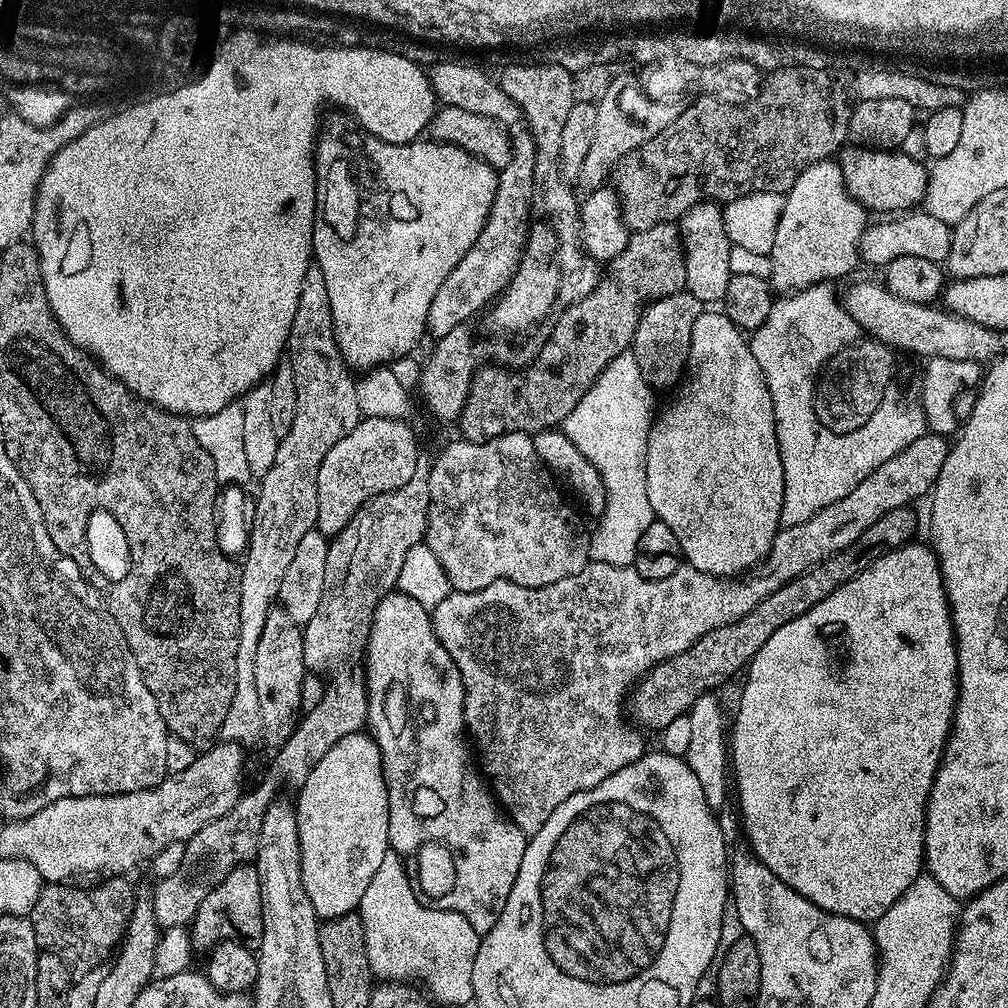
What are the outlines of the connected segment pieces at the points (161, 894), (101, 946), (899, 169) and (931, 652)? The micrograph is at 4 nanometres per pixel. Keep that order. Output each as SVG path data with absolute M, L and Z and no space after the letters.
M272 782L255 785L248 791L241 795L233 808L222 814L222 818L214 818L214 822L202 826L198 834L186 841L182 866L178 866L178 870L174 870L170 878L155 885L157 888L152 896L152 905L156 921L164 928L191 925L206 894L210 894L210 890L214 890L214 886L218 886L218 882L222 882L222 878L230 874L230 870L234 870L239 864L255 861L260 845L262 818L273 800L277 799L278 792Z
M128 878L105 880L108 880L105 884L96 884L93 888L71 888L73 885L68 882L45 883L38 894L38 902L34 902L30 913L37 941L47 951L58 953L68 963L69 968L80 974L101 967L105 963L103 960L117 951L118 945L125 937L128 919L132 916L132 908L136 905L137 889L132 888Z
M865 148L851 150L852 152L845 151L841 155L840 165L848 192L864 208L873 213L896 214L909 211L923 201L929 171L925 165L921 165L919 159L911 158L898 150Z
M909 542L898 550L875 557L868 563L866 570L862 570L862 574L850 578L850 582L846 582L846 586L838 586L838 590L834 590L834 594L830 594L830 598L822 598L822 602L818 602L814 606L814 610L806 610L806 614L802 614L802 618L794 618L794 622L786 622L786 626L774 630L774 634L770 634L770 638L766 638L764 645L757 650L752 661L748 663L746 675L743 677L743 679L745 678L744 689L740 692L740 705L736 708L736 721L733 724L731 721L730 724L730 776L734 781L734 796L736 794L737 798L740 799L740 820L744 823L745 834L748 835L747 847L752 849L752 853L769 870L778 874L778 878L782 878L782 882L786 882L786 886L790 886L795 892L802 894L810 902L814 902L814 906L839 916L865 922L874 922L878 918L882 918L882 914L886 914L886 910L890 910L890 906L894 906L894 902L898 902L898 898L902 898L906 886L910 886L910 882L914 882L922 875L924 868L924 815L928 809L928 795L932 789L936 772L940 768L940 761L944 758L944 748L948 744L948 735L952 732L952 715L956 713L958 654L956 653L956 635L952 629L952 608L948 604L948 595L944 589L944 576L940 573L940 563L936 553L927 543L916 543Z

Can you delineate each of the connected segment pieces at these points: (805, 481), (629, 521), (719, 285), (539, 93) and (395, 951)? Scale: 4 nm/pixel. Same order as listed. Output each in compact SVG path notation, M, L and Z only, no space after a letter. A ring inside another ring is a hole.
M824 281L804 288L800 292L777 297L772 303L766 322L762 322L762 326L755 328L750 336L752 353L766 378L766 386L774 402L774 422L778 434L778 450L782 455L784 484L784 502L780 522L785 528L806 522L808 518L812 518L826 506L846 498L863 479L874 474L874 470L878 470L883 462L890 462L894 454L906 450L906 446L910 446L926 432L921 405L915 399L914 401L900 400L896 390L887 392L882 406L878 406L878 410L870 414L869 421L850 434L834 434L832 430L826 430L826 426L819 422L814 399L818 370L823 369L828 360L834 354L838 354L838 350L842 350L848 344L856 343L862 336L862 329L858 326L858 322L854 322L847 307L841 301L840 304L836 301L834 288L835 285L831 281Z
M631 351L623 352L586 390L582 402L570 410L562 430L598 470L606 486L606 506L599 513L600 525L591 529L588 558L591 563L606 562L627 568L635 565L638 541L646 526L656 519L646 495L646 442L652 429L652 392L639 362Z
M716 202L696 204L678 221L680 239L684 245L684 261L686 262L685 289L691 296L698 298L701 305L716 306L725 299L733 276L730 270L730 254L733 242L728 237L724 225L724 214L721 205Z
M537 62L538 64L512 64L498 75L498 82L506 94L514 100L524 113L524 122L532 133L536 143L534 154L534 186L538 208L548 216L560 216L563 212L575 213L578 208L578 196L571 192L569 181L565 180L560 169L562 158L562 129L574 103L572 96L573 73L558 64Z
M389 850L386 858L382 858L374 878L370 878L370 886L366 886L366 894L362 894L358 915L364 927L366 954L372 967L373 977L384 982L419 982L426 989L427 995L440 1004L473 1003L472 971L481 933L476 932L474 926L470 926L470 922L462 918L462 914L447 912L445 908L425 903L418 895L404 861L396 852Z

